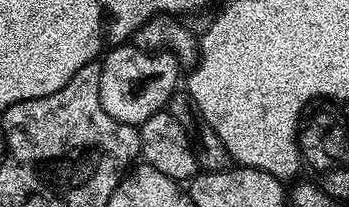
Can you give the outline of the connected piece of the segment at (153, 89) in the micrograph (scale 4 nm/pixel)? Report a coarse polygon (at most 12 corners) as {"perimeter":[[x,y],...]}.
{"perimeter":[[131,44],[100,59],[107,116],[140,127],[168,107],[183,67]]}

